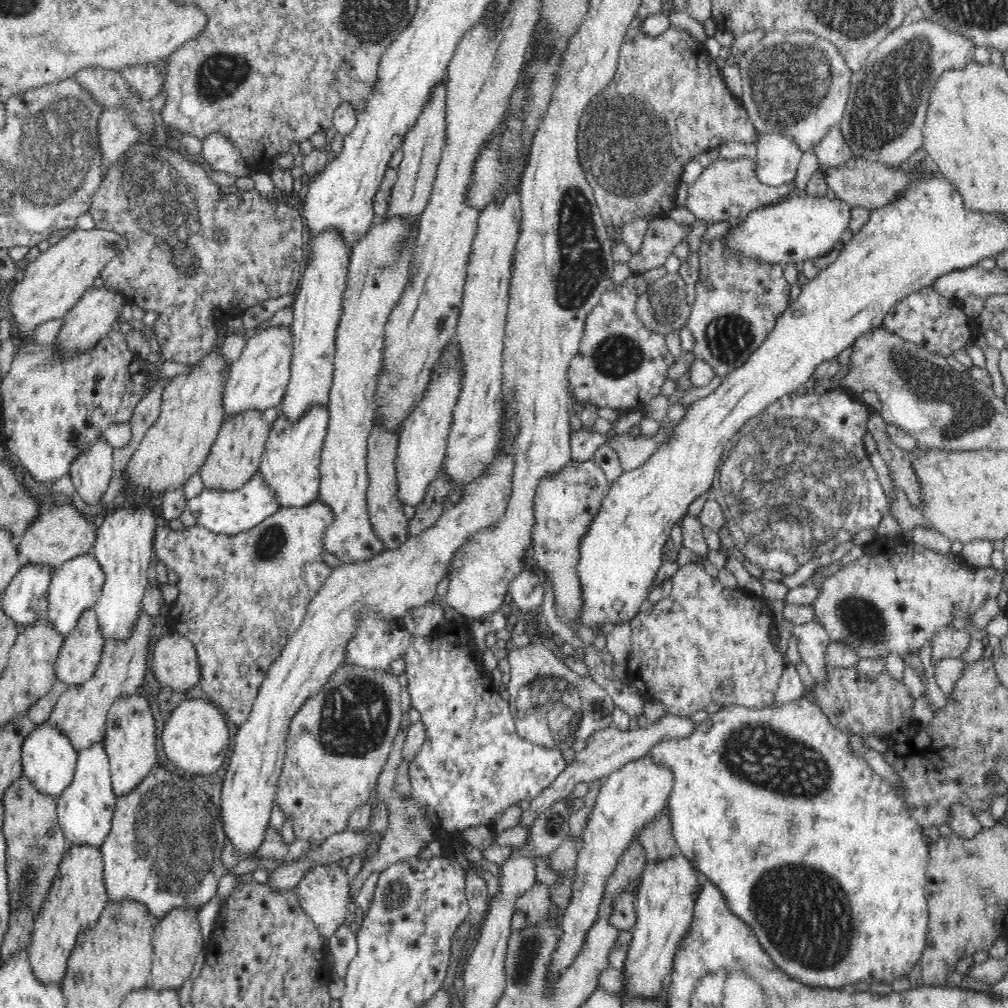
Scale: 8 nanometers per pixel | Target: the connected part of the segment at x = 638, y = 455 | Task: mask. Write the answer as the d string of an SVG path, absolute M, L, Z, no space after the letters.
M665 420L654 437L644 437L641 434L640 437L633 438L626 434L614 437L608 446L616 451L622 469L628 472L642 466L654 454L653 452L658 449L658 446L668 442L668 438L672 436L672 430L676 426L678 424L674 425L670 420Z

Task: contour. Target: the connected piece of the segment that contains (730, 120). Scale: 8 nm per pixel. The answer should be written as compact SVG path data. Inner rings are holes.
M668 27L660 36L648 36L641 32L631 40L625 40L619 52L619 62L617 70L613 76L612 82L600 91L598 95L590 100L587 108L584 108L582 116L580 116L577 151L579 152L579 162L583 167L584 176L587 177L588 183L595 190L595 200L597 201L600 215L607 225L624 225L631 221L634 217L644 217L644 219L656 219L665 216L670 209L674 207L675 198L678 191L678 183L681 181L681 174L684 166L695 160L699 155L710 149L716 149L724 142L741 142L754 143L757 142L759 135L752 121L749 119L747 110L742 105L742 101L734 100L730 91L727 90L726 83L722 78L721 71L718 70L714 60L708 55L708 47L706 43L694 39L688 31ZM636 38L640 42L644 42L646 50L650 50L650 56L636 56Z

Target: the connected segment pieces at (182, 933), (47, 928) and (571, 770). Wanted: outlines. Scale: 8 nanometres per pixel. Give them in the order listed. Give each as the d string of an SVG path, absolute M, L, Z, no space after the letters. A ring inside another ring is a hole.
M174 908L170 910L160 922L153 927L154 958L152 958L149 986L152 989L176 989L190 978L196 958L200 952L205 951L205 944L200 932L198 921L199 910L187 908Z
M94 845L68 847L60 859L58 876L48 890L48 898L44 900L40 912L35 914L32 942L27 950L34 975L42 983L62 985L67 961L76 946L80 930L96 926L108 900L101 849Z
M667 713L656 722L650 722L646 727L621 731L613 724L597 730L585 742L585 748L575 754L574 760L564 767L564 770L538 796L530 799L530 807L522 810L520 826L531 825L534 819L547 811L556 801L572 797L574 786L578 782L592 783L596 779L606 779L612 772L622 768L628 761L649 754L649 750L658 742L674 737L687 737L696 726L689 718L674 716Z

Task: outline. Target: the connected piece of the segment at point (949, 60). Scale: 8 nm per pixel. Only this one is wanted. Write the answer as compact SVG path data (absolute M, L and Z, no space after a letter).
M922 17L918 21L907 20L903 22L898 28L890 32L884 37L884 40L876 46L876 49L867 57L867 62L862 66L862 69L858 71L858 75L853 79L851 83L851 94L849 103L844 111L842 122L840 123L840 130L846 139L846 143L850 147L853 156L860 157L872 162L880 162L891 167L896 167L899 164L903 164L905 160L908 160L916 150L922 147L923 144L923 128L926 120L926 110L928 108L929 96L932 92L932 87L935 85L936 80L942 76L942 72L946 70L962 70L969 66L972 61L974 50L976 49L975 44L968 37L946 29L944 25L938 24L937 22L931 21L926 17Z

